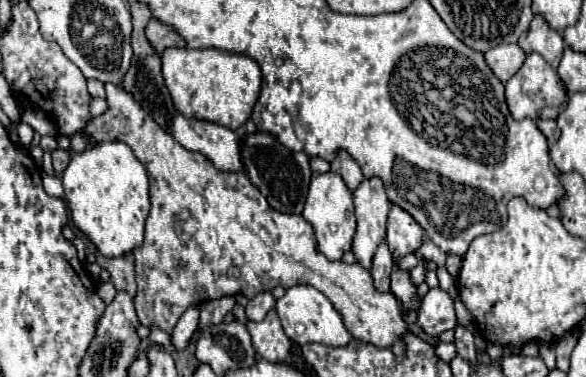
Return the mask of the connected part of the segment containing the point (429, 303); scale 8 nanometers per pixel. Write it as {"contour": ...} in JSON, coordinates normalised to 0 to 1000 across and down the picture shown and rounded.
{"contour":[[[737,764],[713,817],[713,859],[730,891],[751,891],[761,875],[778,870],[775,801],[754,764]]]}

